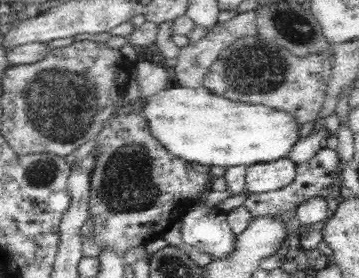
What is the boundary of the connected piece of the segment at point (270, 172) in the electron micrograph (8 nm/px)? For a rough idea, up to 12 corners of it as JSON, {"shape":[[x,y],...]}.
{"shape":[[282,159],[246,169],[245,191],[289,185],[297,164]]}

